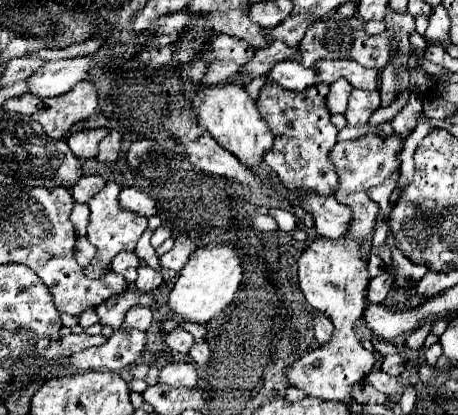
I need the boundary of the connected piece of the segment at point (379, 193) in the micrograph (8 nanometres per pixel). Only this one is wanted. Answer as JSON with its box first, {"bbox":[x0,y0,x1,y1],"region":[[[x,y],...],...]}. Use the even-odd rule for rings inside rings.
{"bbox":[370,168,400,216],"region":[[[400,168],[386,180],[386,182],[382,182],[380,186],[376,186],[376,188],[370,188],[370,200],[376,200],[376,204],[380,206],[380,212],[384,214],[384,216],[388,216],[388,212],[390,212],[390,202],[388,202],[388,198],[390,198],[390,192],[396,188],[396,184],[398,184],[398,176],[400,176]]]}

